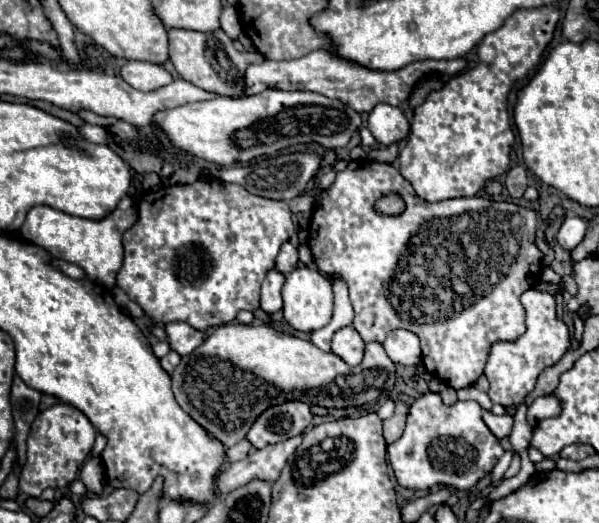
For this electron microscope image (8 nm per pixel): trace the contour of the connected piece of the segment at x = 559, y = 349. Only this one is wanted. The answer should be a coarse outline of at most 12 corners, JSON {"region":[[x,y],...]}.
{"region":[[521,296],[525,334],[493,342],[489,398],[515,408],[571,348],[555,296]]}

